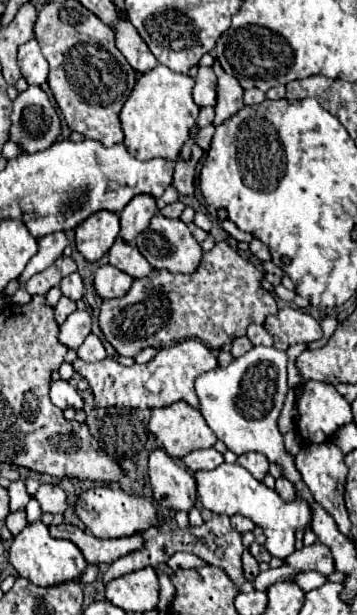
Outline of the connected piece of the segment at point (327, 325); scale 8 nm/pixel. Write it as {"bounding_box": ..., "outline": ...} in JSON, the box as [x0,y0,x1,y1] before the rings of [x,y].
{"bounding_box":[309,317,337,349],"outline":[[[325,317],[325,319],[321,319],[321,329],[323,329],[323,337],[319,339],[319,341],[313,341],[309,347],[313,347],[313,349],[319,349],[319,347],[323,347],[327,341],[329,341],[329,337],[333,335],[333,331],[335,331],[335,327],[337,327],[337,319],[333,319],[333,317]]]}

